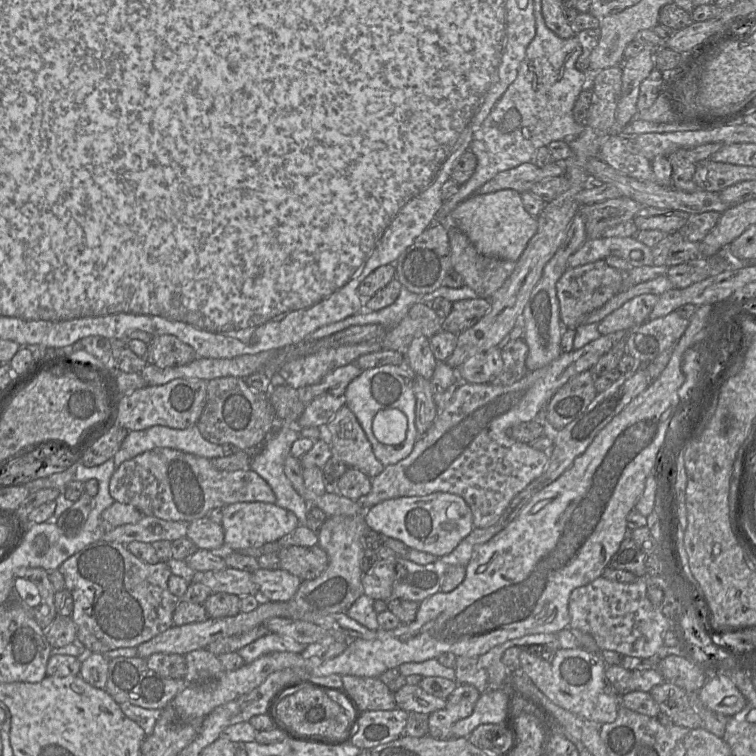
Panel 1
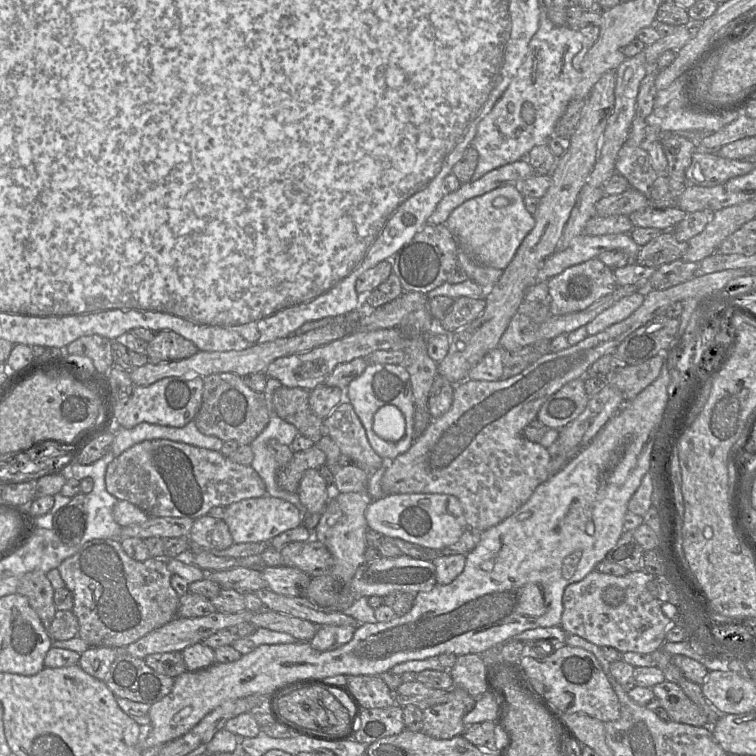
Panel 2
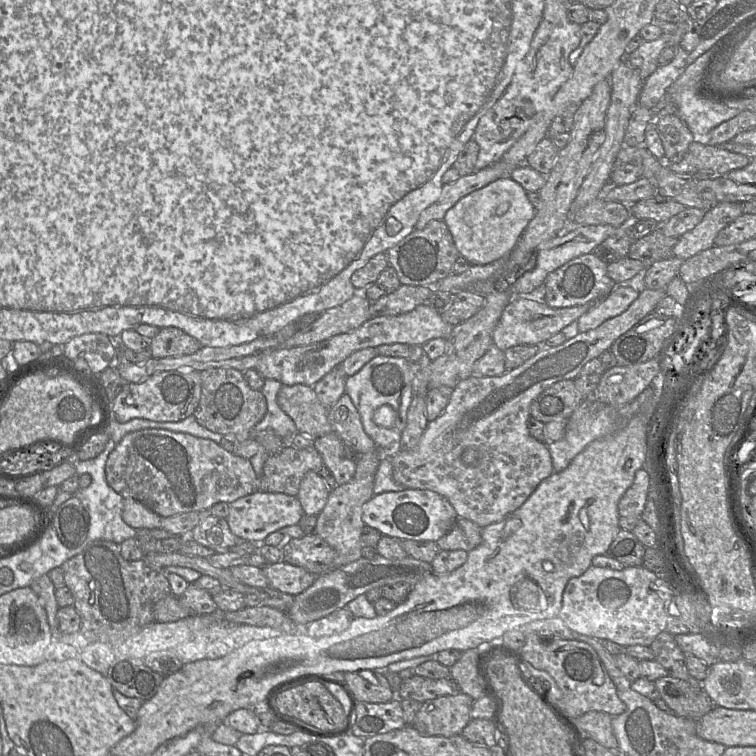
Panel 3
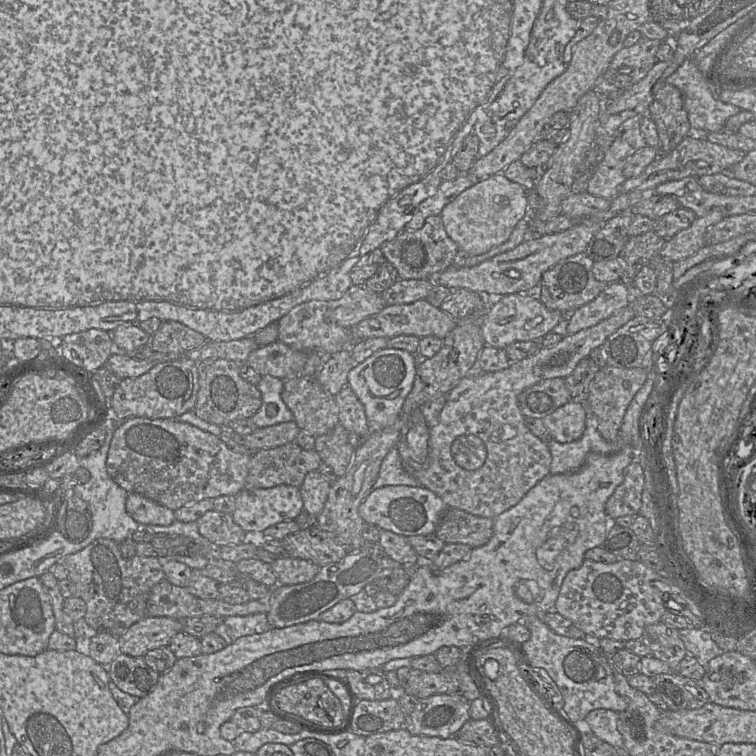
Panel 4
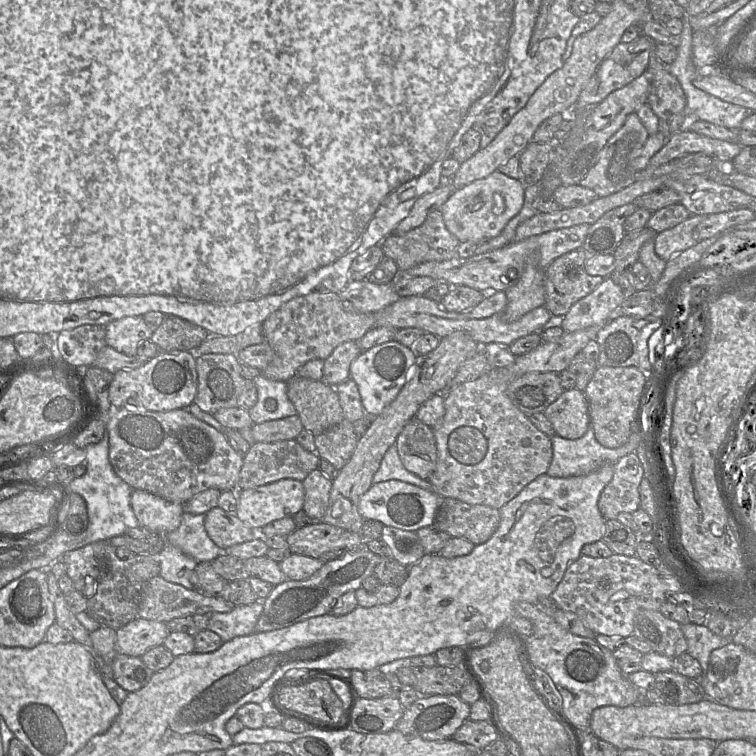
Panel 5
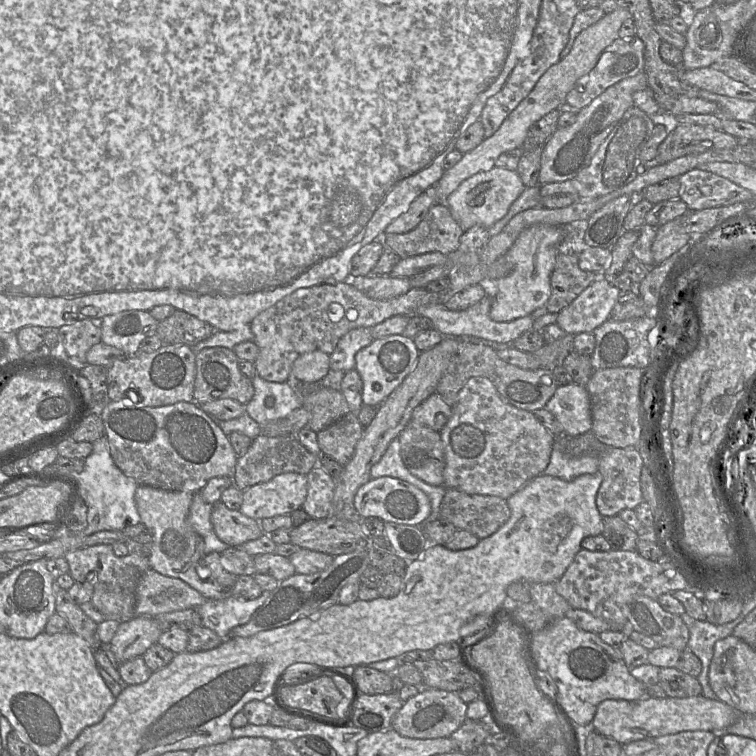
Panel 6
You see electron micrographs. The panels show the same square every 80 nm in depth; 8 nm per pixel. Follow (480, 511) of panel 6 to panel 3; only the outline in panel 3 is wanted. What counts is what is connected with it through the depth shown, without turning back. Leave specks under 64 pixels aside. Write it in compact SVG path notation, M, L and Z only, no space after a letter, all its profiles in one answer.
M458 517L450 530L436 543L441 550L464 550L469 552L482 541L482 527L462 517Z

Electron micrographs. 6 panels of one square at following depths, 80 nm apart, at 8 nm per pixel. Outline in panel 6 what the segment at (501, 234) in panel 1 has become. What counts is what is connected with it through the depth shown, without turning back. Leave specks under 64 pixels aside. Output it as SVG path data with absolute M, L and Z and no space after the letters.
M494 166L488 171L476 173L465 179L445 202L437 203L445 203L449 207L452 216L463 231L475 225L489 228L507 214L512 203L523 192L524 187L516 171Z

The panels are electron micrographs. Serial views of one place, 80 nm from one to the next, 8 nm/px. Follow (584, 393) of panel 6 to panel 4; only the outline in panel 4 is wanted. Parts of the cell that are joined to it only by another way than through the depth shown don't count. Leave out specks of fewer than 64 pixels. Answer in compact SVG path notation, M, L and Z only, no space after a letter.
M571 399L543 418L543 423L557 442L576 441L582 437L586 428L585 406L581 402Z

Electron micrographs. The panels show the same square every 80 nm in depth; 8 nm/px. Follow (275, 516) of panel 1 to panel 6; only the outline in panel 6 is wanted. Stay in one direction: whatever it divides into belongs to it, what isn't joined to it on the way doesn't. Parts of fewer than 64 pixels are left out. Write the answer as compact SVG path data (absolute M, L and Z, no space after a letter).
M282 473L245 489L239 511L258 521L277 515L290 515L302 508L307 491L307 475Z

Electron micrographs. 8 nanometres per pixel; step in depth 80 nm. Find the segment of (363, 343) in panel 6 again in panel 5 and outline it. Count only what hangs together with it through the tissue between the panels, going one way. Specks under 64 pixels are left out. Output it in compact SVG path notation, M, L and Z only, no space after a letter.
M358 341L338 345L324 360L323 381L335 387L350 378L350 365L361 352Z

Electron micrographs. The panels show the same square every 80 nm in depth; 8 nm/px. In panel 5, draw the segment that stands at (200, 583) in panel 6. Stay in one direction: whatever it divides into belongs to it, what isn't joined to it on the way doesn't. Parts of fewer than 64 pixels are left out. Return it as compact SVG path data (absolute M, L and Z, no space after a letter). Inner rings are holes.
M133 490L131 507L140 526L159 534L176 530L184 514L184 504L167 501L143 490ZM167 543L157 555L157 561L160 565L160 576L163 579L187 589L196 589L196 586L191 582L191 576L198 563L181 549Z

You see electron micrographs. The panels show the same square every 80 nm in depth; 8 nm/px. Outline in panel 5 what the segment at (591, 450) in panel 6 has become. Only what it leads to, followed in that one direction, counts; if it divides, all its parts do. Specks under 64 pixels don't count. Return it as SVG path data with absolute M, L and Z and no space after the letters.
M637 454L620 458L613 468L613 478L598 500L599 511L605 520L617 519L621 512L633 513L640 508L639 485L643 478L643 467Z

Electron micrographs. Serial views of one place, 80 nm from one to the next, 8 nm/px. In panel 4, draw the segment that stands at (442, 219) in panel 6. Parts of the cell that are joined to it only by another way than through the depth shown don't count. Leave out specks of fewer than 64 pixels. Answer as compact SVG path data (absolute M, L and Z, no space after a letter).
M440 215L429 216L419 229L404 229L380 248L386 260L396 268L399 279L429 279L453 265L458 251L458 245L448 236Z

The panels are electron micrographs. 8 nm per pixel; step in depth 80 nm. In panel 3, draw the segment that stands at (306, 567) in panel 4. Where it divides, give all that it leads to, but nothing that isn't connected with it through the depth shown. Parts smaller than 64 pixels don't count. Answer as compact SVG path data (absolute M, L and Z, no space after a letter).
M284 561L266 565L263 572L271 587L293 596L310 587L316 578L306 569Z

